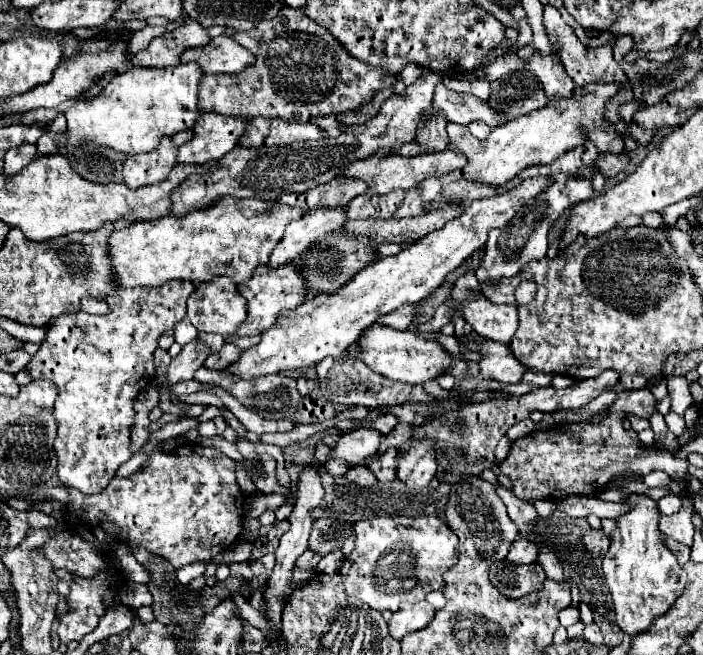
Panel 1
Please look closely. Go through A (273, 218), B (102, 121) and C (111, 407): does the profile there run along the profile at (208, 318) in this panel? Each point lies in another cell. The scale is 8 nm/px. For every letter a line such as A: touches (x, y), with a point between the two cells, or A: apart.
A: touches (217, 277)
B: apart
C: touches (187, 299)

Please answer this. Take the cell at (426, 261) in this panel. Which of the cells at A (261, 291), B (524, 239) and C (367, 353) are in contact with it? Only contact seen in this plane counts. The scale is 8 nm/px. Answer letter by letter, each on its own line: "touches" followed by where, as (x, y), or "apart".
A: touches (284, 310)
B: touches (515, 215)
C: touches (363, 331)

